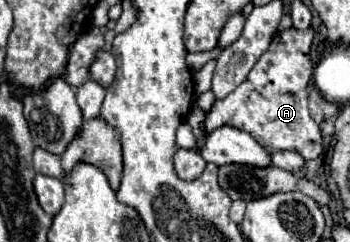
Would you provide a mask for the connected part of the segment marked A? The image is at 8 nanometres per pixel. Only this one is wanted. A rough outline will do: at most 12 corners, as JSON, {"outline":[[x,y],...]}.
{"outline":[[315,30],[275,34],[249,78],[215,100],[267,152],[323,152],[307,108]]}

